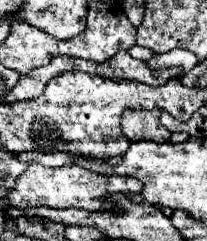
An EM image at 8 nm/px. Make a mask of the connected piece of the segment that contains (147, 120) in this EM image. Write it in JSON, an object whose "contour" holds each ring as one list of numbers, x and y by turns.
{"contour":[[159,109,153,111,127,111,123,115,123,133,134,141,153,141,164,143,169,141,171,133,159,123]]}

